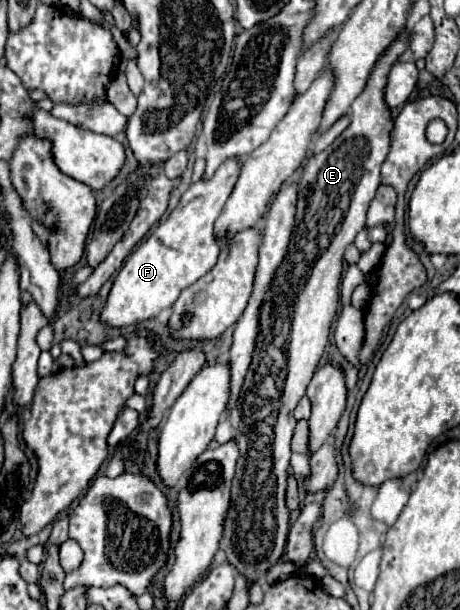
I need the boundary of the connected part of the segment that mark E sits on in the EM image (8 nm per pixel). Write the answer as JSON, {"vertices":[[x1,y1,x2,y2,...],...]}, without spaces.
{"vertices":[[401,34,389,50,381,56,377,66,371,72,367,88,357,96,351,106,351,124,347,130,337,136,337,140,319,154,313,154,303,166,303,178,299,182,297,192,297,218,291,234,289,252,283,264,273,278,271,290,267,292,265,304,261,308,261,328,257,336,257,346,253,352,253,362,249,374,245,376,245,384,241,388,241,396,237,400,237,410,241,416,237,444,241,456,237,460,237,472,231,488,231,506,225,520,225,536,221,540,221,550,225,558,237,568,237,572,245,574,251,582,261,578,283,554,289,534,289,510,285,506,285,486,287,486,287,468,291,458,291,436,295,428,293,408,305,396,307,384,317,368,317,362,325,350,331,322,335,318,335,310,339,304,339,282,343,274,343,252,349,244,353,244,357,232,365,226,367,208,381,184,379,170,389,152,389,132,393,128,391,112,383,100,383,88,387,80,389,68,397,62,397,58,407,48,407,36]]}

